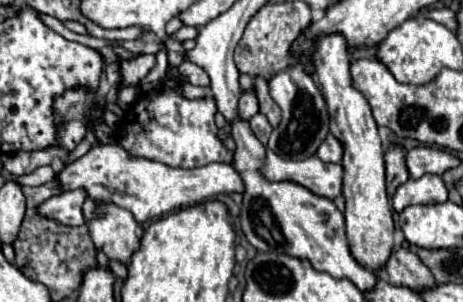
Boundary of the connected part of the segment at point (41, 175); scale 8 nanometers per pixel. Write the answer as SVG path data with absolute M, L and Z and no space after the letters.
M50 165L39 167L33 173L16 178L20 184L26 186L39 186L55 178L55 172Z

